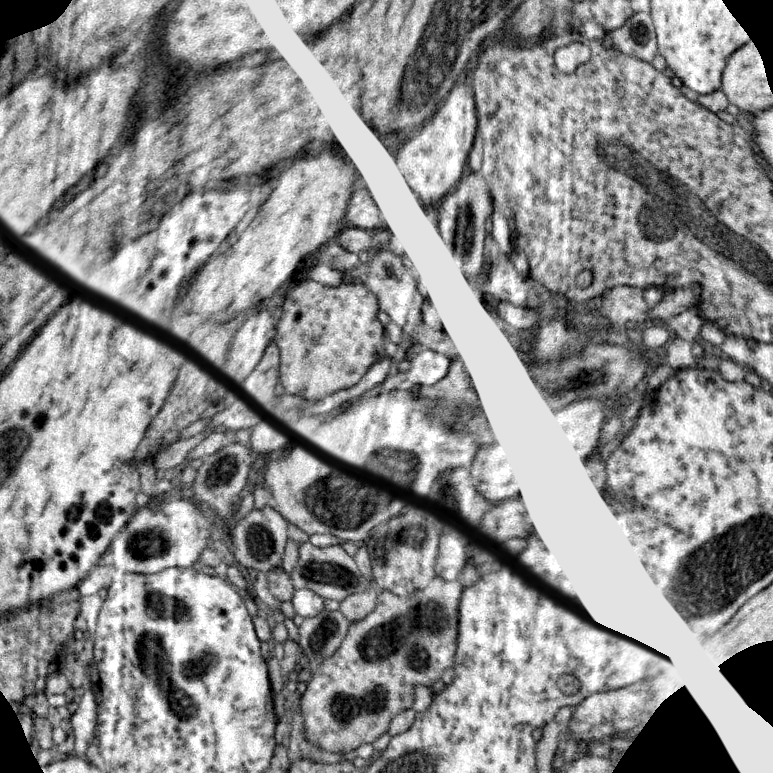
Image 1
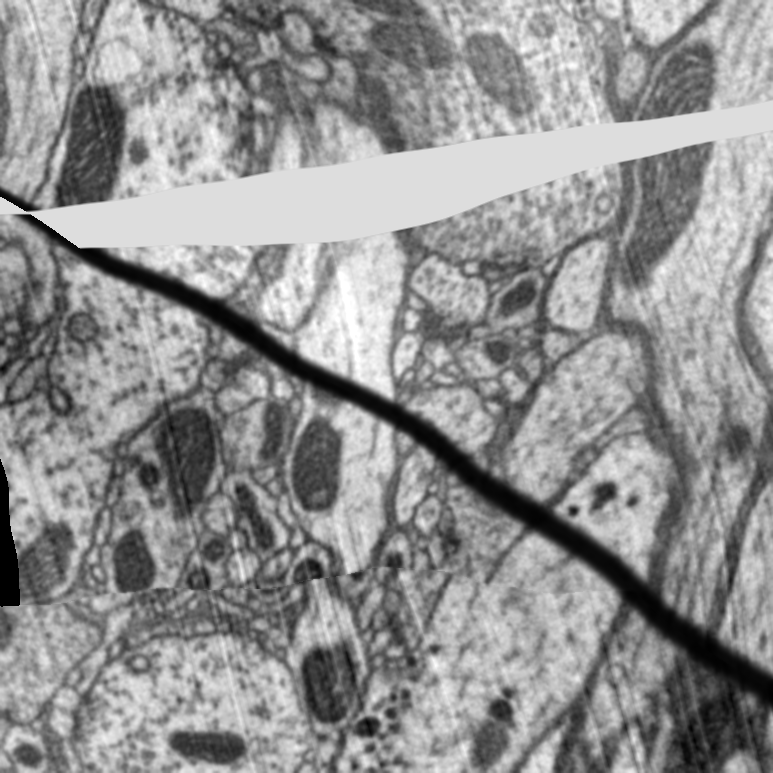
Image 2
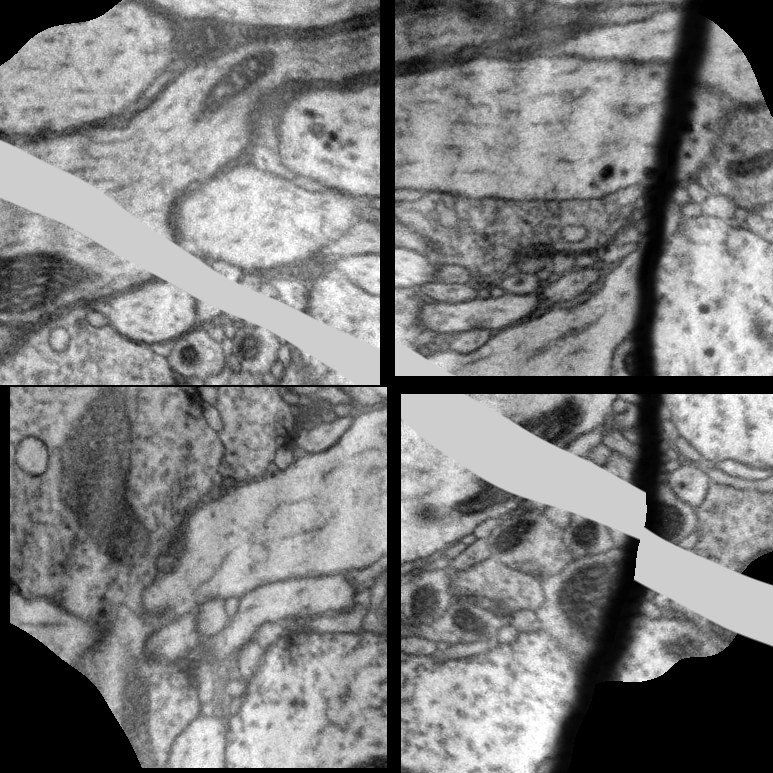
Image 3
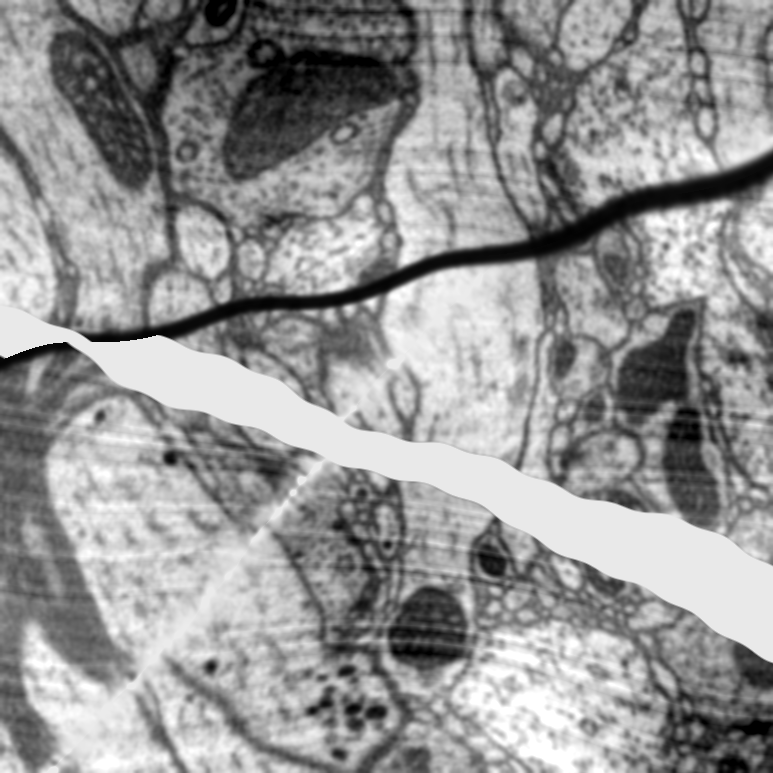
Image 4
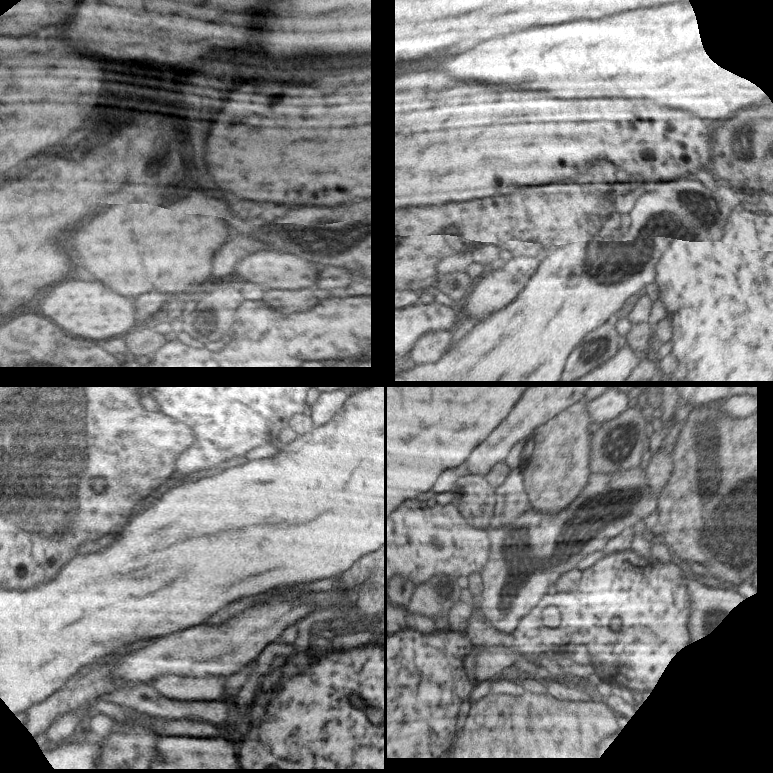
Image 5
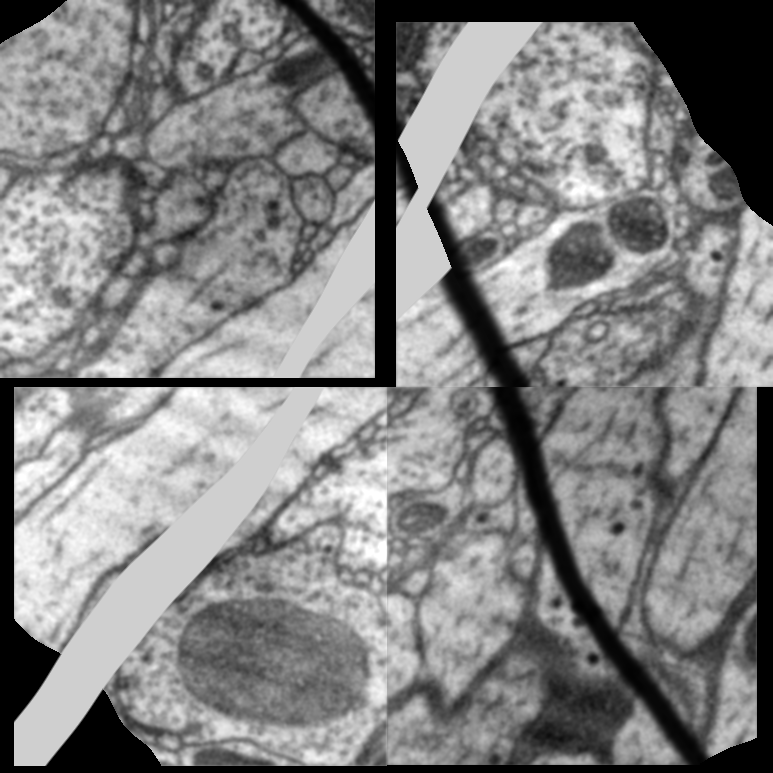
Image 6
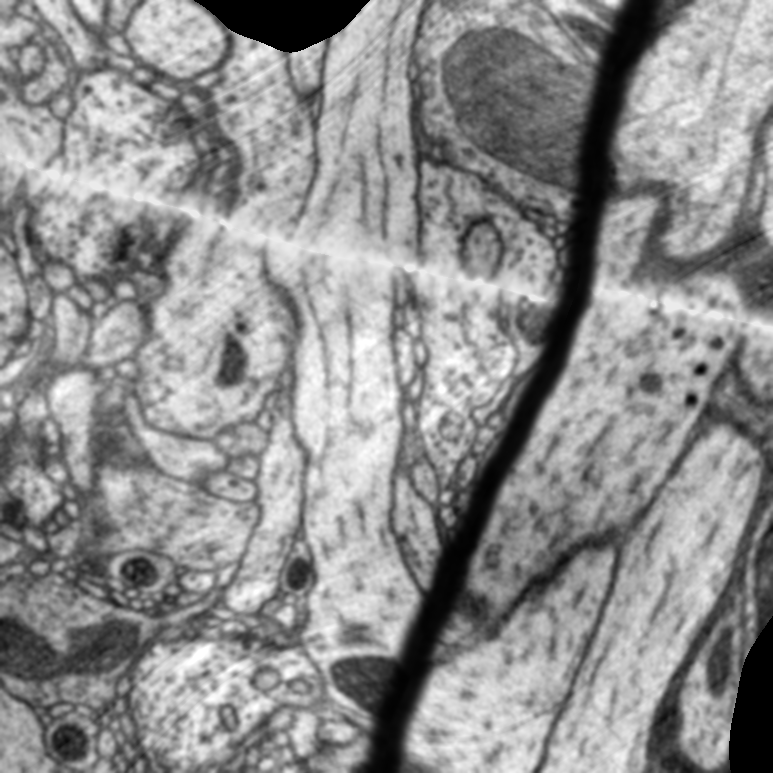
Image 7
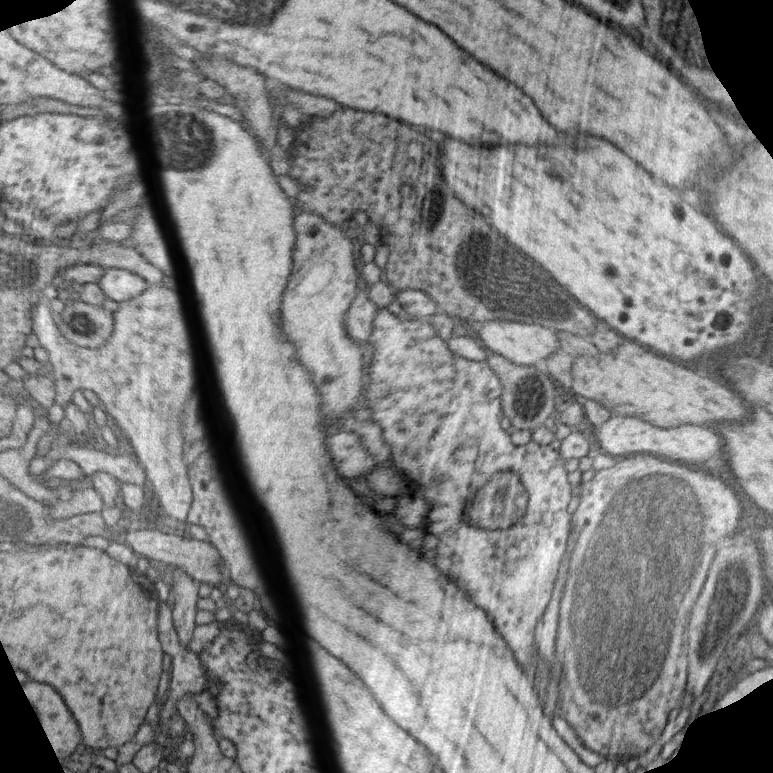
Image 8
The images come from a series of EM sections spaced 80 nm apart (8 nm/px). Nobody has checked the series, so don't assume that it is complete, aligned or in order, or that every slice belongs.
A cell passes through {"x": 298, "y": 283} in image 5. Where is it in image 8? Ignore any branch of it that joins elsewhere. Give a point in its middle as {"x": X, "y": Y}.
{"x": 527, "y": 343}

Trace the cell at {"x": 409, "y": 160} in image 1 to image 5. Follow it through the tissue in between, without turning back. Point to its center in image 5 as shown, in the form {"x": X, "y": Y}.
{"x": 90, "y": 310}

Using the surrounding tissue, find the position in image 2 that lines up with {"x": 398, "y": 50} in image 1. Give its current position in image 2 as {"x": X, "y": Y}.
{"x": 669, "y": 286}

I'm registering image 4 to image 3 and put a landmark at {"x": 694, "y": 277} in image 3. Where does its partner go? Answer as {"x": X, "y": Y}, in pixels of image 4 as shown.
{"x": 499, "y": 674}

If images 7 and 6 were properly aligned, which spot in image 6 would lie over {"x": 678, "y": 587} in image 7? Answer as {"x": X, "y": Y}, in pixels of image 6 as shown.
{"x": 722, "y": 545}

